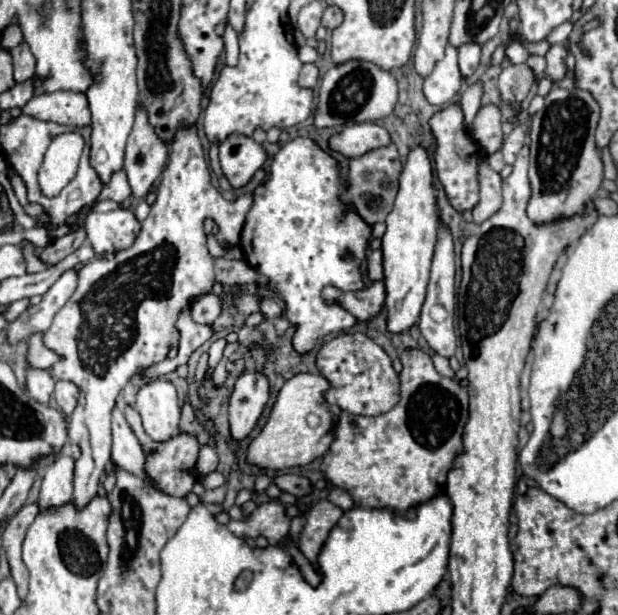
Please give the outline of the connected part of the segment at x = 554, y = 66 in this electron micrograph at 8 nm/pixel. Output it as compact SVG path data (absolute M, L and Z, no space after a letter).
M554 44L554 46L548 50L546 62L548 62L546 74L548 74L548 78L552 80L552 84L558 84L560 80L566 78L566 72L568 72L568 68L566 68L566 50L564 50L560 44Z

